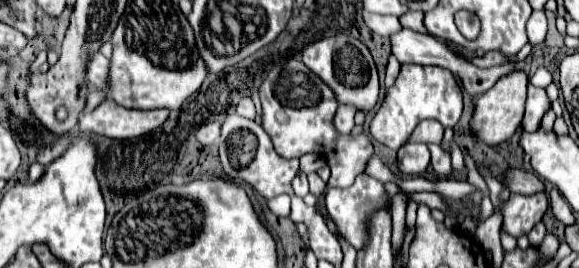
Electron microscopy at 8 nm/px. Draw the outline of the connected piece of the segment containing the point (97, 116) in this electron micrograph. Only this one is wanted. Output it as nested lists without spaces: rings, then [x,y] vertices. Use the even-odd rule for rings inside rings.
[[[115,100],[101,102],[93,112],[85,112],[77,132],[83,136],[95,132],[115,140],[131,140],[153,132],[169,118],[169,110],[135,110],[117,104]]]

